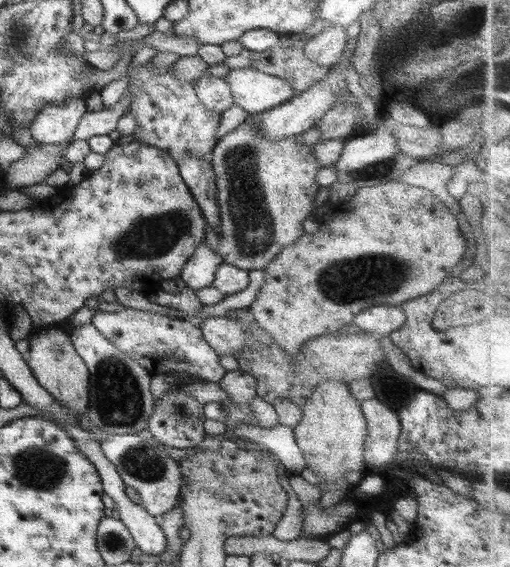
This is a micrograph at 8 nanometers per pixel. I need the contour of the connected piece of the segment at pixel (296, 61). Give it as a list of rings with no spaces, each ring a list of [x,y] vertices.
[[[282,39],[281,44],[275,45],[275,47],[269,50],[264,50],[261,52],[251,51],[247,52],[246,55],[248,55],[249,60],[251,60],[253,68],[261,70],[265,72],[265,74],[275,75],[277,78],[283,78],[283,80],[287,80],[287,82],[289,82],[289,86],[293,88],[295,96],[297,96],[301,94],[303,90],[307,90],[308,88],[311,88],[311,86],[315,86],[317,82],[325,80],[330,70],[330,67],[321,66],[307,59],[303,50],[304,47],[285,46]]]

